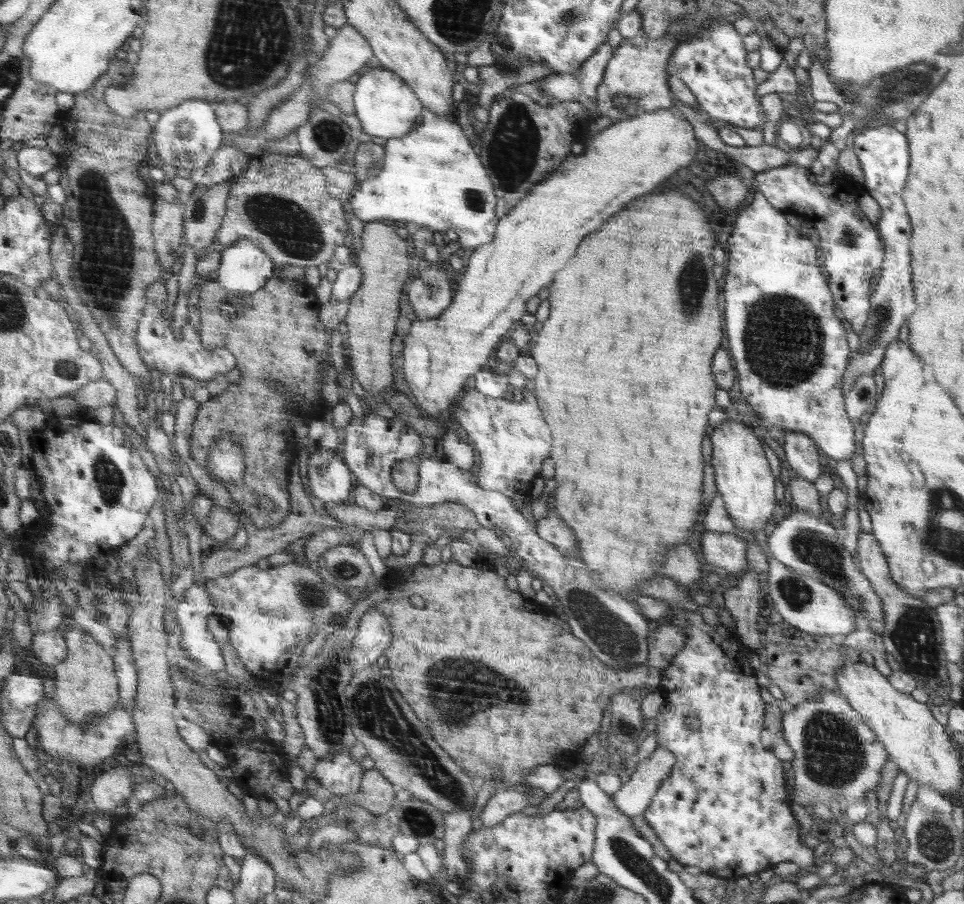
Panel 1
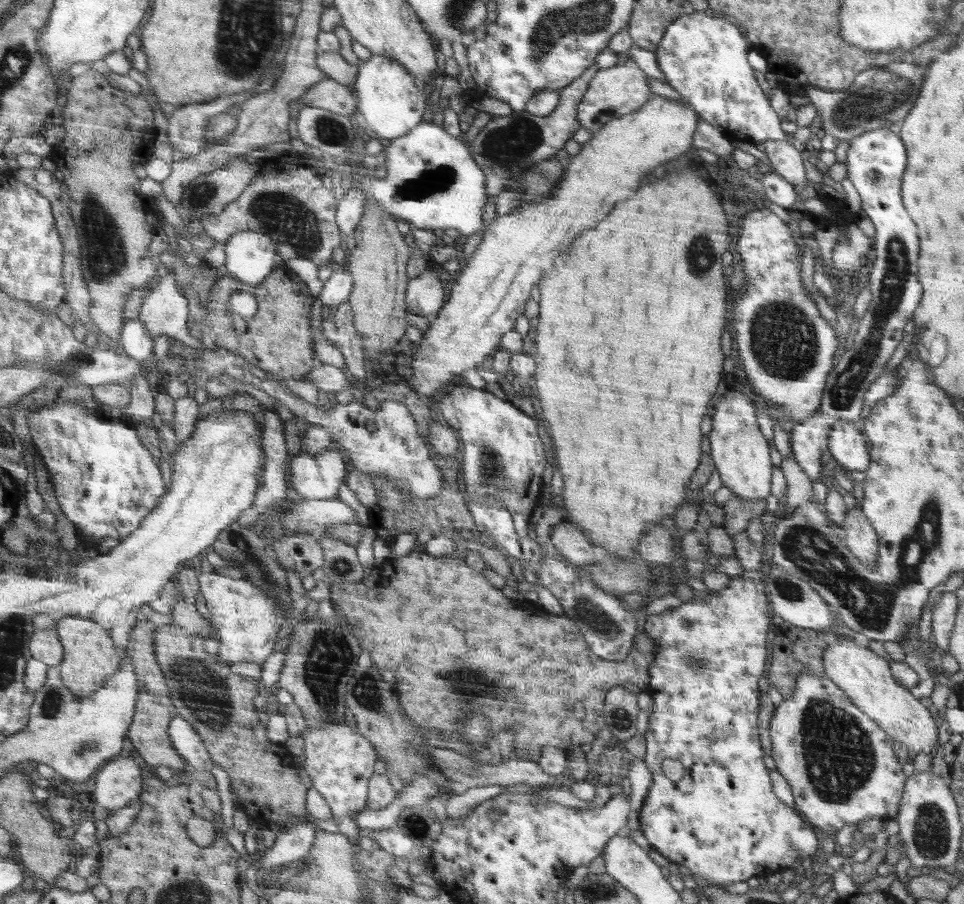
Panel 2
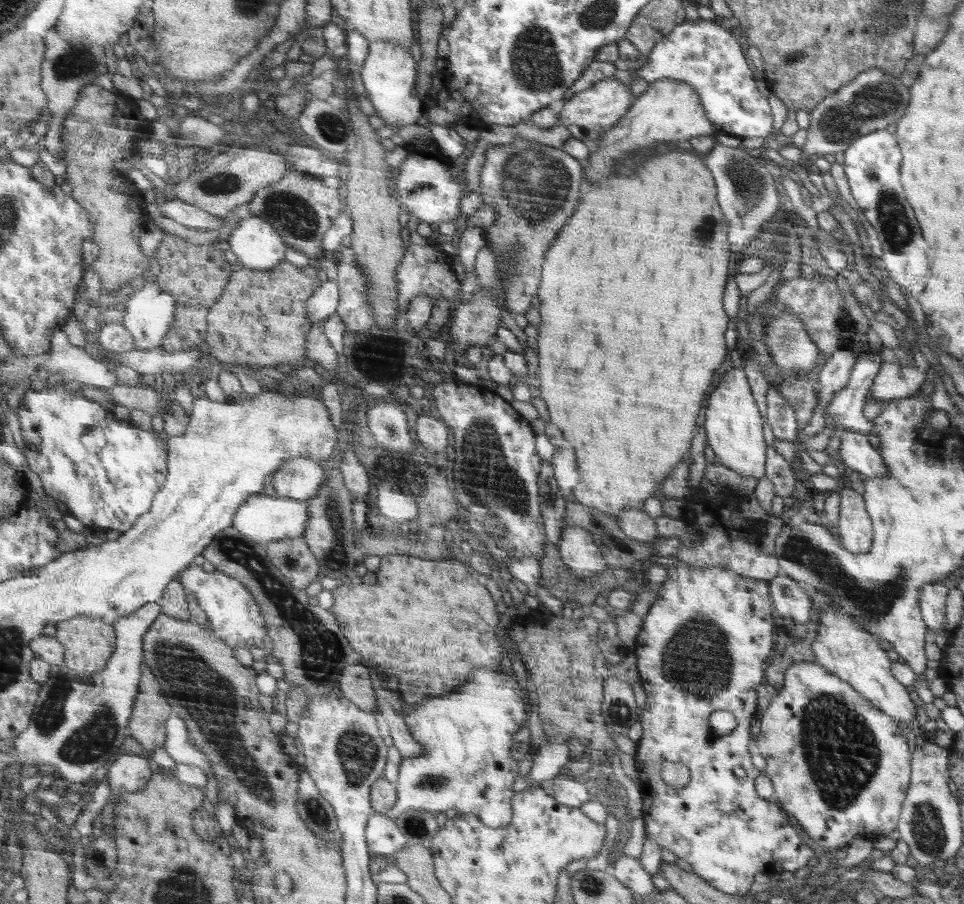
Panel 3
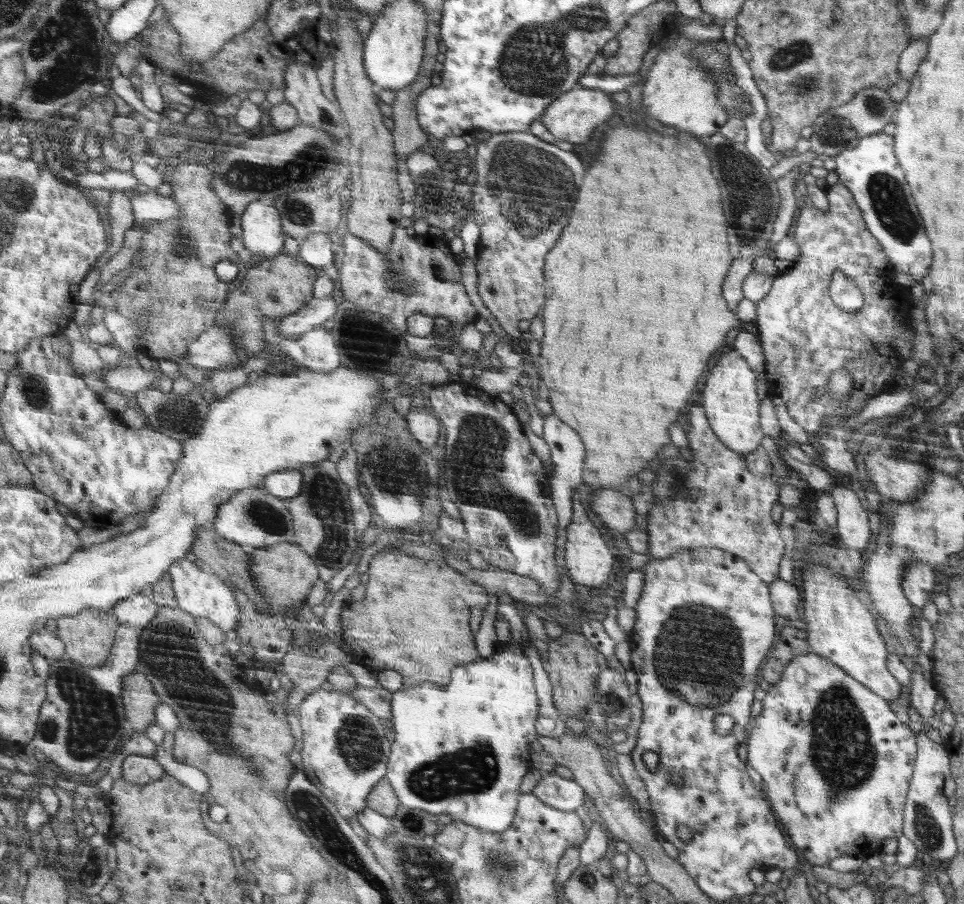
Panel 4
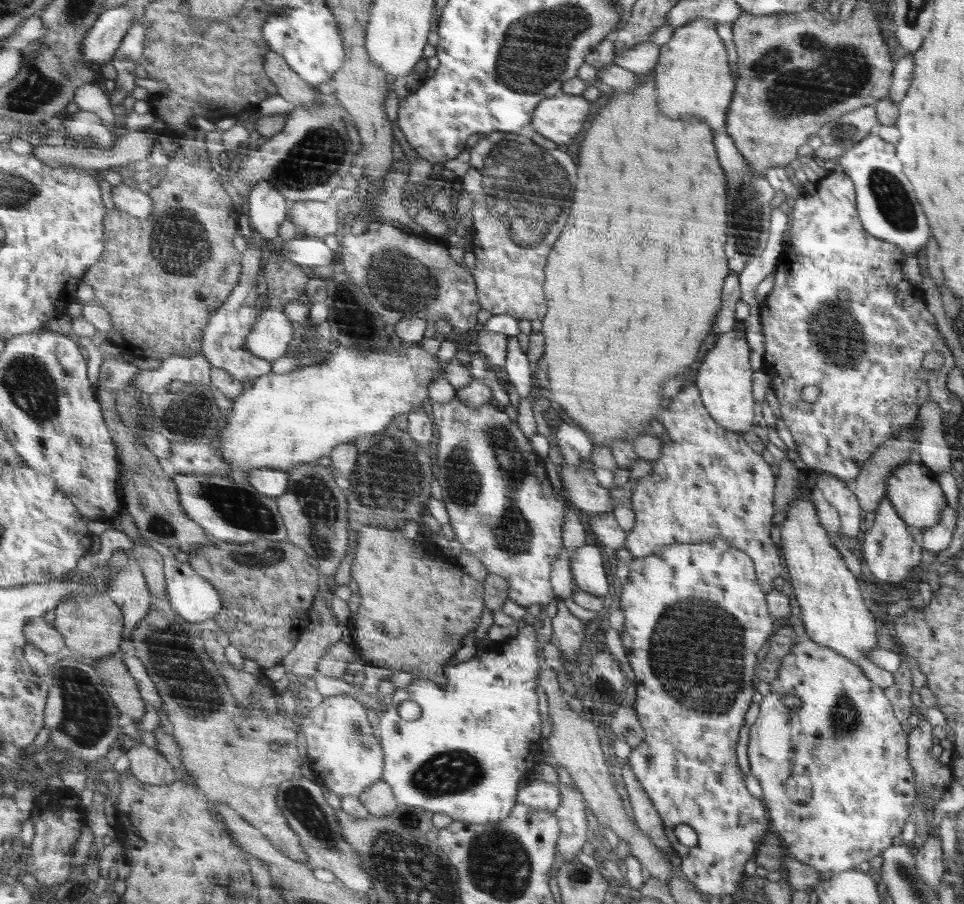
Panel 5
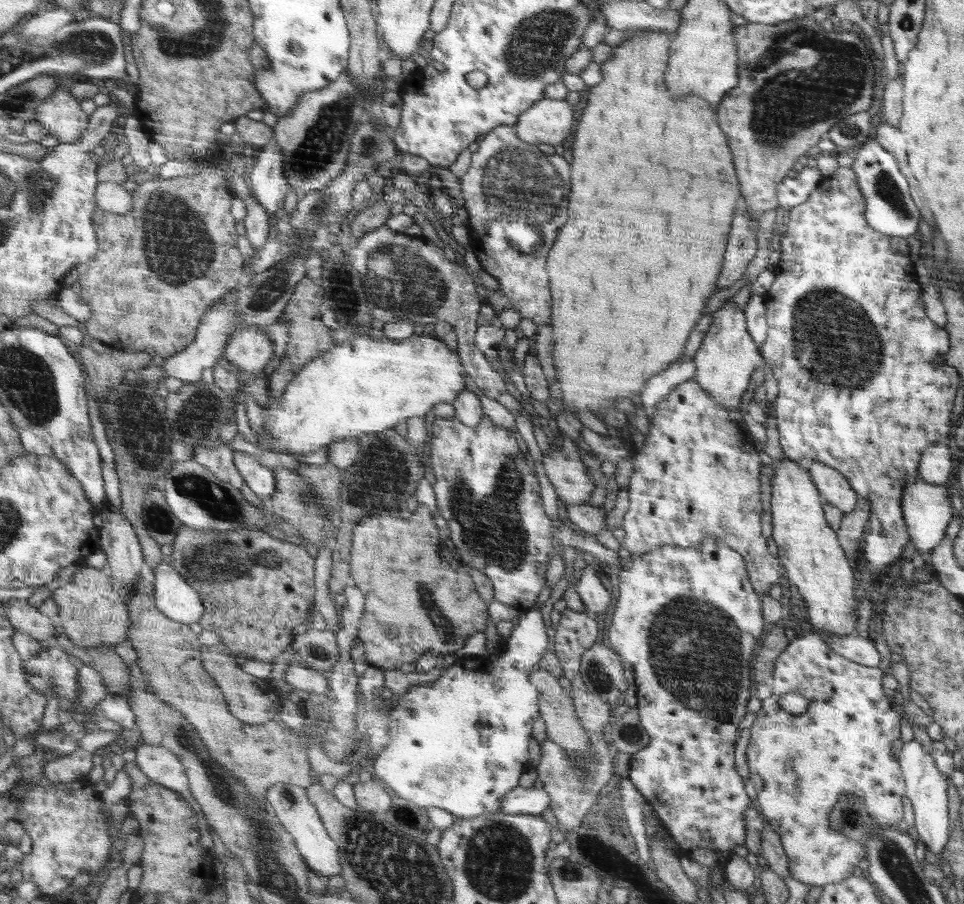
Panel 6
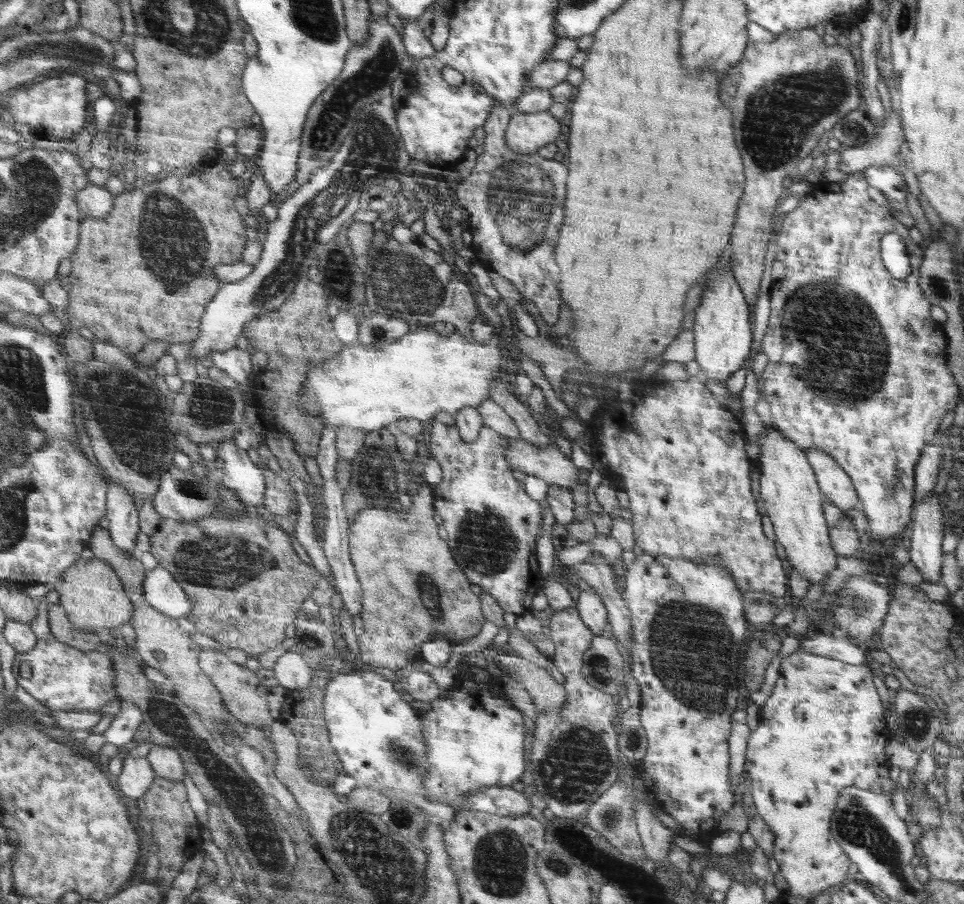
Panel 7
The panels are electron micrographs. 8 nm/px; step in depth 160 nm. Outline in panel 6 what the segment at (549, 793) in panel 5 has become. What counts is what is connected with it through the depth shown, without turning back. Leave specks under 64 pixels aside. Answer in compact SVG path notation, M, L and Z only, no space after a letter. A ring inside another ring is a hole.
M519 786L502 800L500 810L508 814L540 815L551 803L551 797L546 789L536 789L534 786L531 788Z

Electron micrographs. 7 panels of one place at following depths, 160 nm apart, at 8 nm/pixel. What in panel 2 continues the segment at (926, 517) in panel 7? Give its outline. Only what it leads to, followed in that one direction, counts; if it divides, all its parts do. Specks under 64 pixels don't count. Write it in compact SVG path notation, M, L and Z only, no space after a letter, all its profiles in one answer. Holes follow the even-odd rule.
M852 422L835 424L830 434L827 452L848 471L865 472L871 465L871 455L866 449L866 441L862 430Z

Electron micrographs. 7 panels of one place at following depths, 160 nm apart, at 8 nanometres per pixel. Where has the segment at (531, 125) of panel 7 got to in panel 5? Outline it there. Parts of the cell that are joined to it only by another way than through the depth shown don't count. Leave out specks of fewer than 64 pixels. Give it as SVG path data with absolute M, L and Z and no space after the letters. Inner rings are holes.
M582 94L554 95L544 99L535 108L531 119L534 132L553 140L556 144L570 142L584 126L584 120L590 112L590 102Z

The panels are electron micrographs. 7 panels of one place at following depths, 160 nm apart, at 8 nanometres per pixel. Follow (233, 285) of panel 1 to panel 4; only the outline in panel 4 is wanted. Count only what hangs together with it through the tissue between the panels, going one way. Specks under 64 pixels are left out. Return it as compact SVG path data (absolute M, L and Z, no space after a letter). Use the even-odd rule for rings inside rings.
M255 200L241 214L242 242L255 254L273 257L284 252L285 235L278 209L272 200Z

